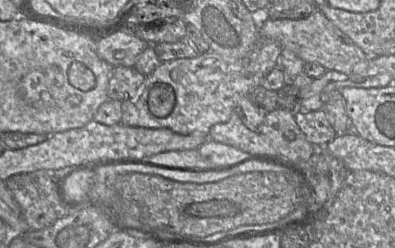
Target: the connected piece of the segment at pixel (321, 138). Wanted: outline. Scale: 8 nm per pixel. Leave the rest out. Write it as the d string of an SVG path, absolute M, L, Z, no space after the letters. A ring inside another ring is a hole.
M322 109L305 114L298 112L294 118L307 140L315 147L325 147L336 137Z

